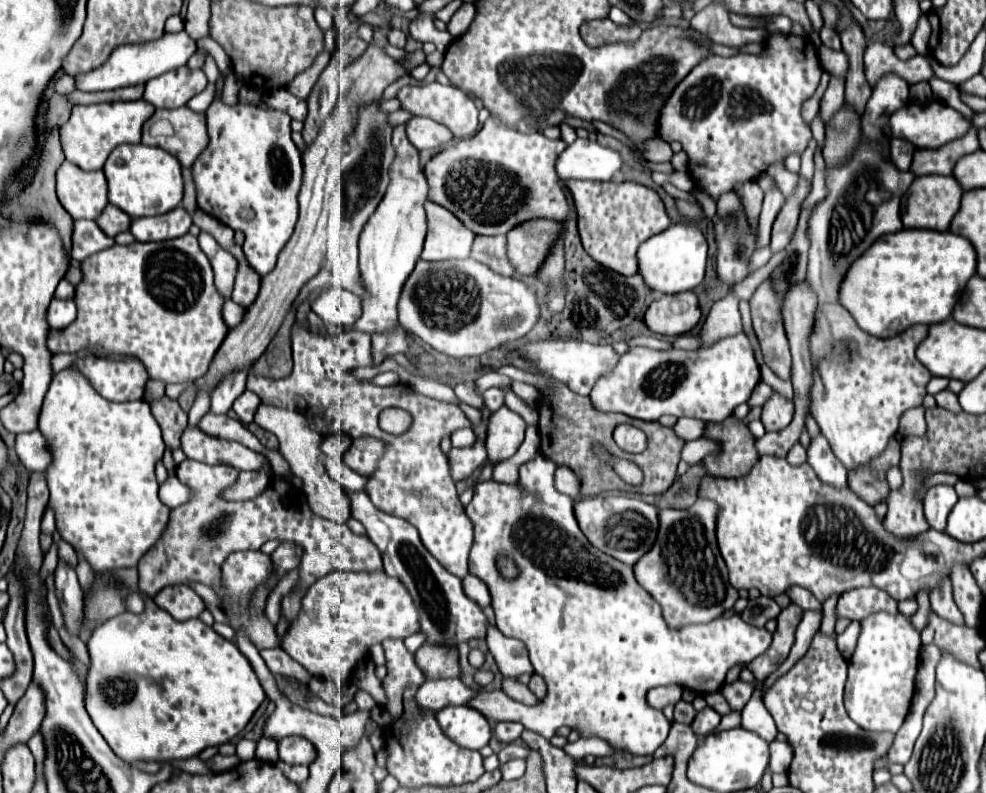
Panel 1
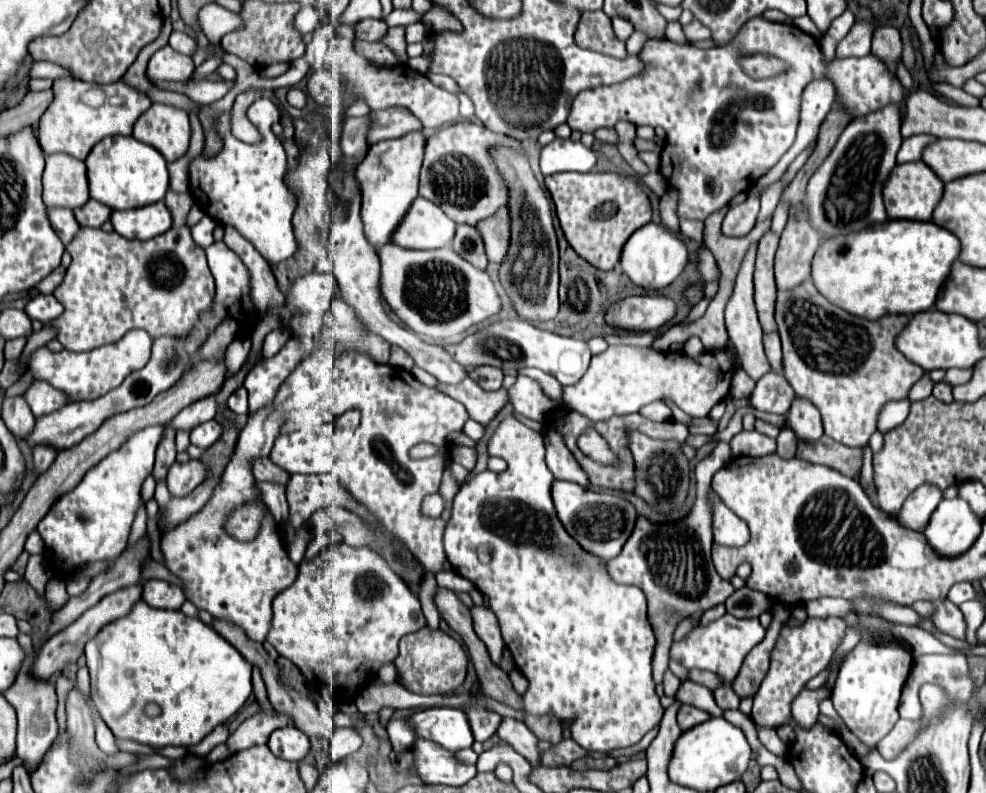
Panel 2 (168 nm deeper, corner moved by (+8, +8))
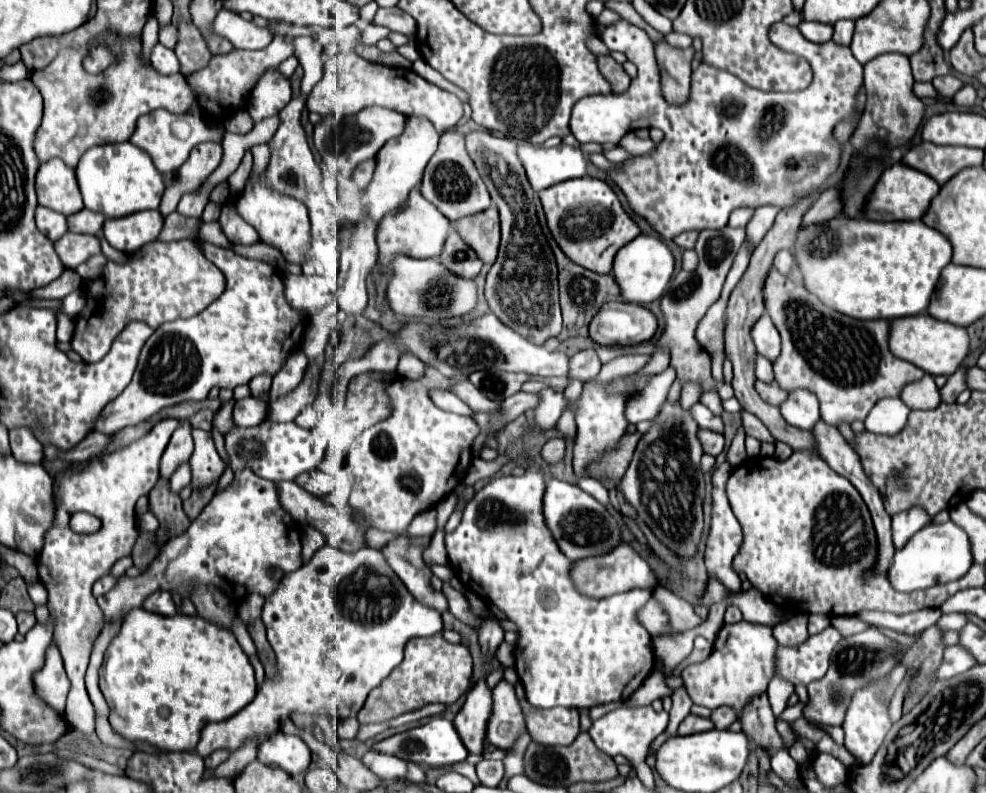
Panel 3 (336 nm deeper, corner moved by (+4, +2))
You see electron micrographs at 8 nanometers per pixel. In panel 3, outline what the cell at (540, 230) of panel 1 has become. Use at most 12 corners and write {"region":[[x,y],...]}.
{"region":[[495,205],[451,221],[451,227],[479,255],[495,263],[499,213]]}

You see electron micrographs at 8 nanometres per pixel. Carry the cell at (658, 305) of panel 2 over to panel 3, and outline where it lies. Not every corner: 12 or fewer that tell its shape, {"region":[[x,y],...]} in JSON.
{"region":[[605,303],[589,323],[599,345],[637,345],[657,331],[651,311]]}

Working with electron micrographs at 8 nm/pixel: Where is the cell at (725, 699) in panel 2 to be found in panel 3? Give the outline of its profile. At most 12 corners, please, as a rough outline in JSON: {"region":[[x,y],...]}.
{"region":[[731,707],[711,711],[715,729],[727,729],[735,721]]}

